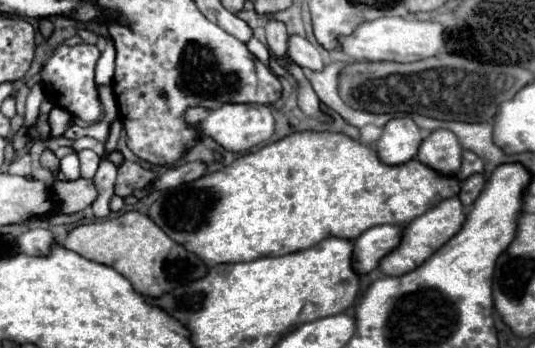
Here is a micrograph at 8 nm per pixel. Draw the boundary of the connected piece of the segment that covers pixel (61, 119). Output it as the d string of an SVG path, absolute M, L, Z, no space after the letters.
M54 106L52 108L52 112L50 112L50 128L52 128L52 138L58 138L68 126L72 124L72 116L66 112L66 110L62 110L62 108L58 108L58 106Z

